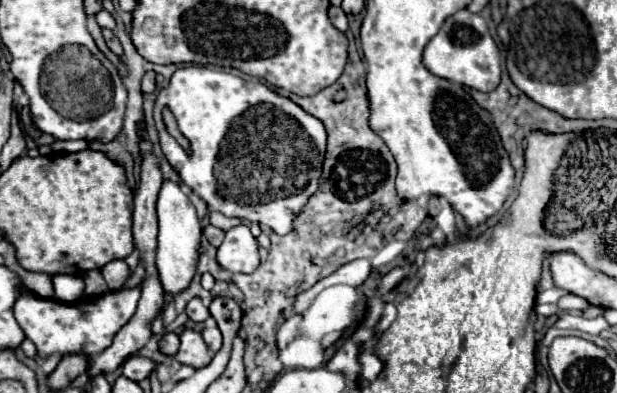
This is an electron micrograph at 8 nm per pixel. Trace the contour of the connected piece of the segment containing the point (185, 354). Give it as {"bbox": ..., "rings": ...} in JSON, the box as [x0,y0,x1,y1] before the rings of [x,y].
{"bbox":[175,329,213,369],"rings":[[[185,329],[181,335],[181,347],[179,347],[179,353],[175,355],[175,359],[183,365],[191,365],[195,369],[201,369],[201,367],[207,367],[213,359],[213,355],[209,353],[207,345],[203,343],[203,337],[201,333],[197,331],[191,331],[191,329]]]}

